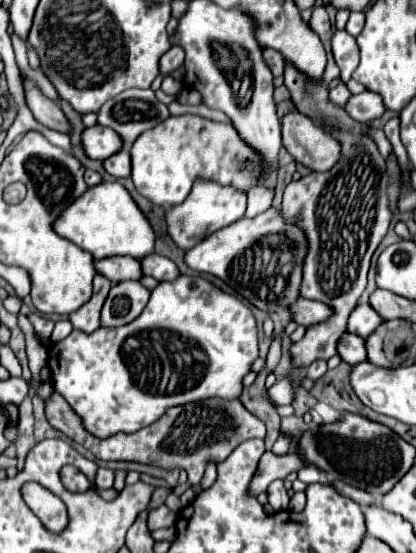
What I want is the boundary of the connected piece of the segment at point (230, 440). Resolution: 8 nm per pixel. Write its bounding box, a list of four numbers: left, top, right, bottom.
[45,391,265,485]

